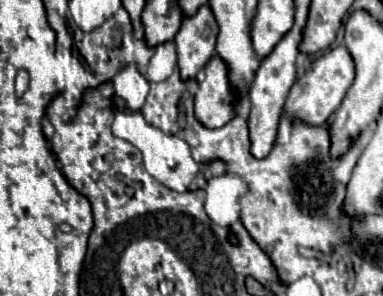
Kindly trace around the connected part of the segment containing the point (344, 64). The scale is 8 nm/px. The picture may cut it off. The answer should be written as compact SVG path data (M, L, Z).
M335 47L335 49L327 51L325 55L315 59L311 69L301 79L295 81L295 85L291 87L289 97L285 101L285 107L281 111L281 117L291 119L291 121L309 123L313 127L325 125L329 121L329 117L341 105L347 89L353 83L353 77L355 77L355 65L353 65L349 51L345 47Z

